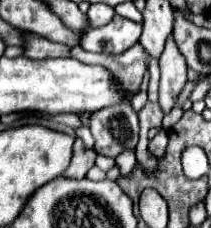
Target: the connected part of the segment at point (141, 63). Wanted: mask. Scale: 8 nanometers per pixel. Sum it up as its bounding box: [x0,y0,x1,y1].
[71,41,149,89]

